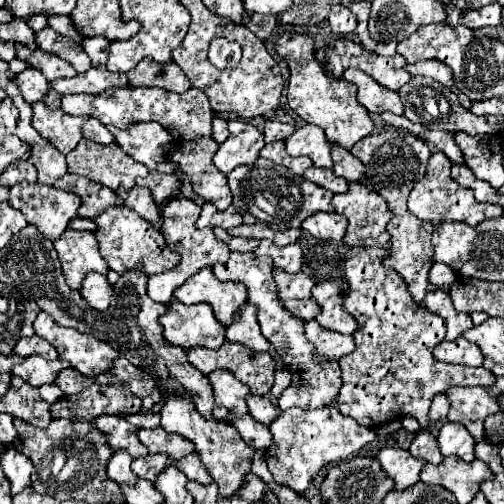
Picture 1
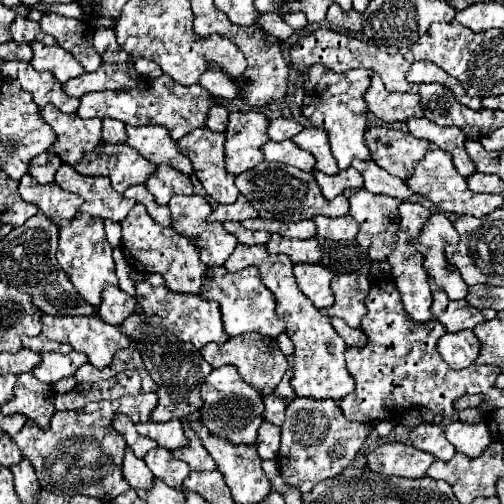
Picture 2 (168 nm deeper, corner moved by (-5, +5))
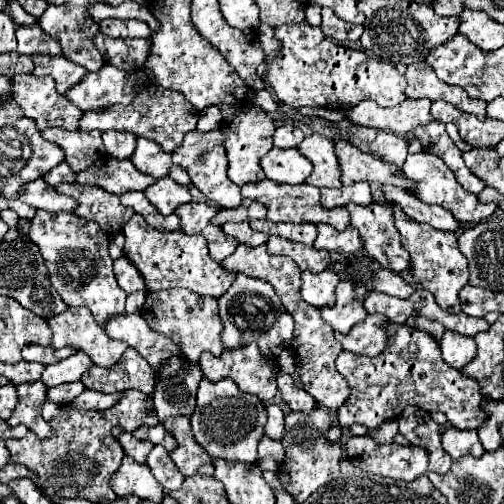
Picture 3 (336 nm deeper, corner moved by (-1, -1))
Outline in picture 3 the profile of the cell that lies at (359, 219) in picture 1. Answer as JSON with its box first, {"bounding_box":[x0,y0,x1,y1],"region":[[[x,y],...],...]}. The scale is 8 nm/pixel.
{"bounding_box":[349,202,409,272],"region":[[[371,202],[369,206],[349,204],[351,226],[359,230],[363,248],[385,268],[401,272],[409,268],[409,252],[403,250],[399,232],[393,224],[393,206]]]}

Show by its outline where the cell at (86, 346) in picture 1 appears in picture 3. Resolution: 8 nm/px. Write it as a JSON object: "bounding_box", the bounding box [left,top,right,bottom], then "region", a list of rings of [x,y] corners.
{"bounding_box":[49,308,127,368],"region":[[[69,308],[67,312],[57,314],[49,320],[49,328],[53,334],[51,346],[55,350],[73,346],[75,350],[85,352],[93,364],[101,368],[113,366],[127,348],[127,342],[111,340],[85,308]]]}

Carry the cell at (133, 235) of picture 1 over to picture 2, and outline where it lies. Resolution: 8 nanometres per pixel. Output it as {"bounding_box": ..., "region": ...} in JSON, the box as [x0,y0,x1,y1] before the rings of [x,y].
{"bounding_box":[121,204,207,294],"region":[[[135,204],[135,208],[121,222],[121,226],[123,226],[121,248],[133,270],[147,272],[147,274],[161,274],[165,278],[165,284],[173,292],[189,292],[189,294],[203,292],[203,276],[207,272],[207,264],[201,262],[199,248],[195,246],[195,242],[191,242],[187,236],[175,232],[171,226],[163,228],[161,224],[157,224],[147,214],[143,204]]]}

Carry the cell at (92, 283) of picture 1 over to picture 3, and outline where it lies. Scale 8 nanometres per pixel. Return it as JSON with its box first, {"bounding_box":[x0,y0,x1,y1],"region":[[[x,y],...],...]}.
{"bounding_box":[105,314,181,370],"region":[[[113,314],[113,318],[105,322],[105,332],[109,338],[125,340],[151,364],[153,370],[157,370],[159,364],[169,356],[181,354],[179,348],[169,338],[165,338],[159,332],[153,332],[141,314],[125,314],[125,316]]]}

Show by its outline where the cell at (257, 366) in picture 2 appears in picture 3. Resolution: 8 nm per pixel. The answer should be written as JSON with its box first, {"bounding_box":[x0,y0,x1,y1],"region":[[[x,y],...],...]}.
{"bounding_box":[199,344,279,402],"region":[[[249,344],[249,346],[237,348],[237,350],[223,350],[221,356],[213,356],[209,352],[203,352],[201,358],[199,358],[199,364],[201,364],[201,370],[203,370],[205,378],[209,378],[209,380],[221,380],[221,378],[229,376],[243,392],[255,394],[263,402],[269,402],[277,394],[275,378],[277,378],[279,366],[275,362],[269,362],[269,358],[265,358],[259,352],[257,344]]]}

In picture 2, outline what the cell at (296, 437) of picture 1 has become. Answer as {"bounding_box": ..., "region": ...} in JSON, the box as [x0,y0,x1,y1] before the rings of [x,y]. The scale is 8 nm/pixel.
{"bounding_box":[277,398,371,494],"region":[[[295,398],[287,406],[285,422],[281,426],[281,450],[277,456],[279,472],[287,484],[305,494],[315,484],[333,478],[347,468],[369,432],[371,428],[367,424],[345,420],[341,408],[333,400]]]}

